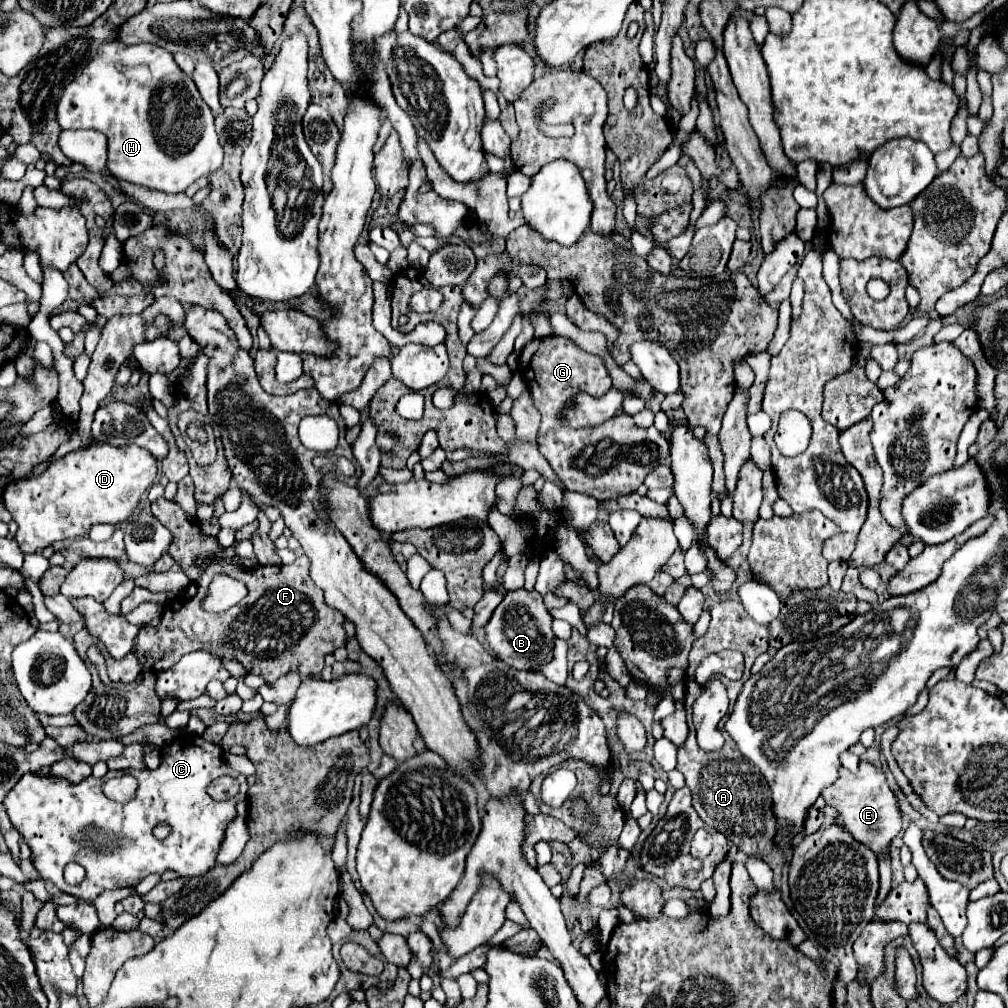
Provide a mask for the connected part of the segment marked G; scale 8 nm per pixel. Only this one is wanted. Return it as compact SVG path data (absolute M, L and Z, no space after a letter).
M557 334L533 338L529 344L525 344L525 348L519 354L517 370L523 376L523 380L526 380L534 405L543 416L541 430L537 436L547 434L551 428L565 426L563 412L575 406L573 396L577 396L579 392L599 398L605 394L605 390L611 388L611 376L605 368L605 362L599 356L579 348L571 338Z

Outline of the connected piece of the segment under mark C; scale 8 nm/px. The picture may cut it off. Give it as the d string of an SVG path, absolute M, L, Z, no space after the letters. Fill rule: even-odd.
M183 734L161 746L161 764L157 770L135 770L135 778L139 780L137 798L127 804L117 804L101 792L103 782L113 778L115 772L107 772L107 776L103 778L89 776L79 784L69 784L67 780L51 776L25 774L25 778L21 778L21 782L17 782L17 786L7 794L5 810L13 826L29 844L33 866L37 868L41 878L53 882L53 886L57 886L61 892L91 902L105 890L137 886L149 874L163 874L165 870L173 870L179 876L201 876L211 870L215 866L219 846L225 838L225 828L229 820L237 816L235 806L237 802L247 798L247 778L243 774L235 776L241 784L241 792L237 794L239 798L225 802L215 802L213 798L209 798L207 786L211 784L211 780L219 776L233 776L231 772L235 770L227 766L223 748L219 744L207 742L197 734ZM159 822L167 822L171 826L171 834L165 840L157 840L151 832ZM67 862L77 862L85 868L87 876L79 886L69 886L65 882L63 870Z

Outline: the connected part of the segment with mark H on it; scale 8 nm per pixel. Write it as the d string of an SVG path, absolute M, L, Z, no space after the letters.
M105 42L99 46L97 54L83 66L81 74L75 76L63 90L63 94L57 100L57 122L61 126L61 130L69 130L69 128L93 128L99 130L107 136L107 150L109 150L109 160L107 160L107 170L121 180L133 182L133 184L141 184L141 186L149 186L151 190L163 190L167 194L177 194L177 192L185 192L189 184L193 184L195 180L199 180L205 174L213 174L221 164L223 164L223 146L219 144L217 132L214 125L214 116L212 110L203 101L200 93L192 80L191 76L183 74L183 70L175 64L173 54L167 52L161 46L155 44L135 44L135 46L125 46L121 42Z

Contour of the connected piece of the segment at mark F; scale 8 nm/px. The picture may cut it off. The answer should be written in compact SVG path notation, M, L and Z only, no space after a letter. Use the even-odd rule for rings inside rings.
M297 558L289 566L281 566L281 572L271 572L267 566L255 566L243 570L231 562L211 564L197 582L191 582L183 594L173 598L163 612L163 620L157 628L143 626L133 642L133 654L139 658L143 672L161 672L179 662L181 656L195 650L209 650L219 660L237 660L249 674L257 674L267 682L275 682L279 676L297 670L303 676L319 676L325 666L325 656L345 646L347 634L343 628L343 614L329 608L321 590L309 576L309 560ZM215 572L223 572L239 578L247 584L249 594L233 608L213 614L201 608L201 600L207 594L207 586Z

